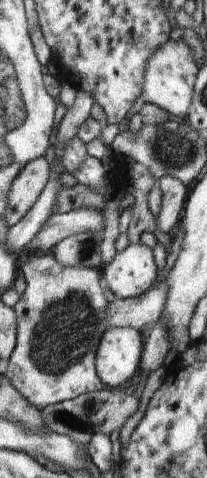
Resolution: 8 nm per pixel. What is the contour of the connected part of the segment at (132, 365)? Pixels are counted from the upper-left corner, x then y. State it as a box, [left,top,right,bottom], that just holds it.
[99,327,143,389]

